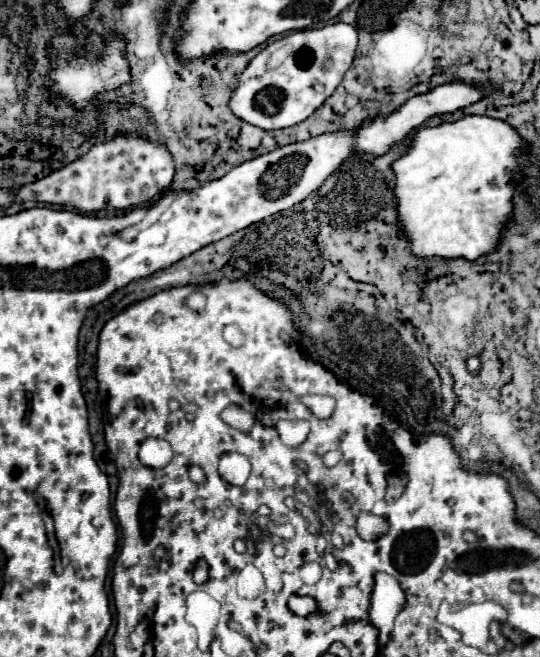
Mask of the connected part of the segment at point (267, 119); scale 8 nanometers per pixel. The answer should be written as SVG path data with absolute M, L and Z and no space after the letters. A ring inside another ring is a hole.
M338 22L314 30L298 30L290 36L266 46L240 74L238 86L232 94L230 108L244 122L262 130L280 130L306 120L316 108L332 96L344 74L352 66L358 46L358 32L354 26ZM272 52L284 52L284 60L270 68Z

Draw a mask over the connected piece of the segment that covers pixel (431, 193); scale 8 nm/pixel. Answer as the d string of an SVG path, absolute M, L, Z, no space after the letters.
M464 116L454 122L442 122L434 128L420 128L404 156L392 162L396 174L394 194L398 200L398 228L408 238L410 252L416 258L466 258L476 260L496 248L500 230L512 214L510 170L518 168L518 154L524 148L520 134L506 122L488 116Z

